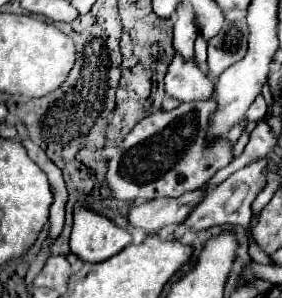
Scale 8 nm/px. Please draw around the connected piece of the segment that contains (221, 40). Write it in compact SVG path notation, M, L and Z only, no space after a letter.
M233 21L219 35L209 39L207 47L207 63L213 77L221 75L227 67L241 61L247 53L247 23Z

